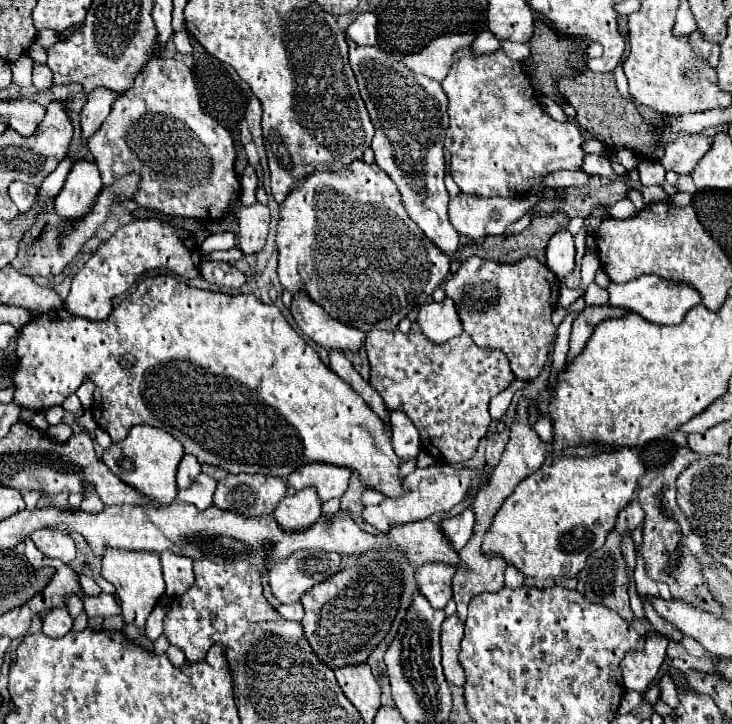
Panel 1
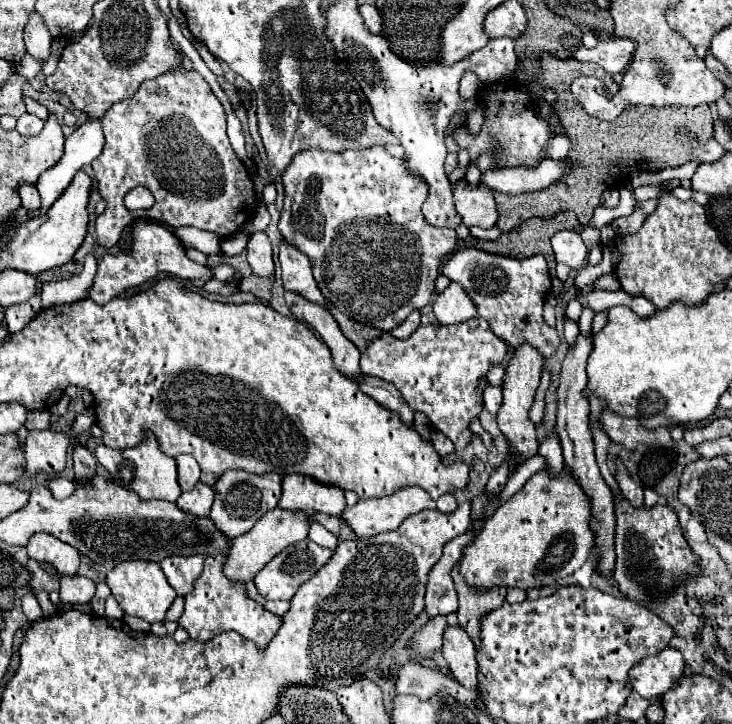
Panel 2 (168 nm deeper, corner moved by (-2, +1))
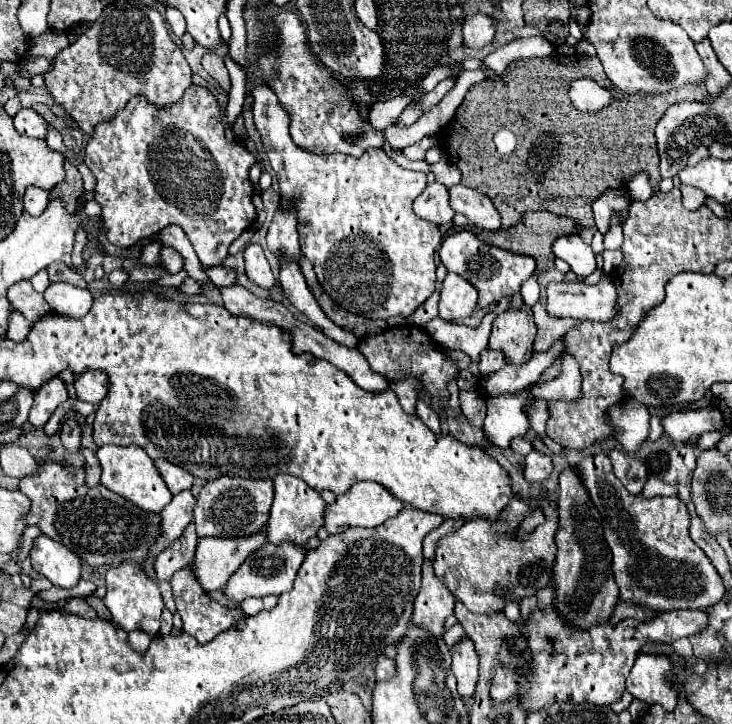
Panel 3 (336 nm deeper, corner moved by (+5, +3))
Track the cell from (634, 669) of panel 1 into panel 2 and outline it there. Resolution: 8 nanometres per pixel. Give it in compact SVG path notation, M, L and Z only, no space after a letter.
M666 647L654 657L642 659L630 671L632 687L646 699L662 697L684 677L684 657L674 647Z

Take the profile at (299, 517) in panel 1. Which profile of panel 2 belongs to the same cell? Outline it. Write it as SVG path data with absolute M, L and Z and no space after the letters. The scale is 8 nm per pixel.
M280 507L268 511L260 521L256 521L252 531L236 539L230 539L230 549L226 553L226 563L224 563L224 575L232 581L252 581L254 575L282 549L304 541L308 537L308 527L310 527L310 521L304 513L290 513Z

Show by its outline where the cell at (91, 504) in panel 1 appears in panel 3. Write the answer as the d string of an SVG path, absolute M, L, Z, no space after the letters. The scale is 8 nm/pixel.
M65 419L61 425L61 443L69 453L79 451L81 447L81 429L73 419Z

